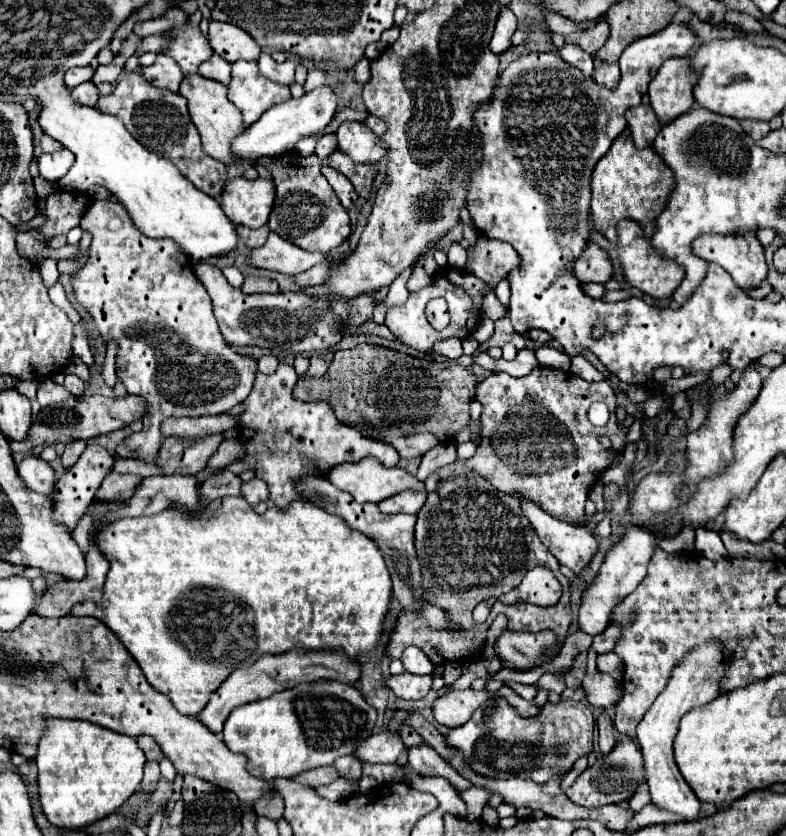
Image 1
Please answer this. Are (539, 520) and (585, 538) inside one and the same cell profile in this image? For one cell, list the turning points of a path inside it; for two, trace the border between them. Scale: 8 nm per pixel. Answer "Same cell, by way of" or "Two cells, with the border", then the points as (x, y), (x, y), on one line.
Same cell, by way of (561, 538)

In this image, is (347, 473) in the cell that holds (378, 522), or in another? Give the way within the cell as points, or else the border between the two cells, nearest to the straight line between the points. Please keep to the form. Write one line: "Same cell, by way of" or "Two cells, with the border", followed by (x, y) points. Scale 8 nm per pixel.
Two cells, with the border (326, 476), (337, 489), (350, 493), (355, 498), (355, 501), (378, 504)

